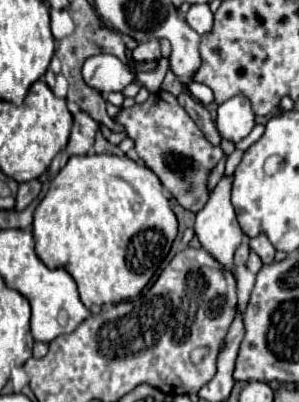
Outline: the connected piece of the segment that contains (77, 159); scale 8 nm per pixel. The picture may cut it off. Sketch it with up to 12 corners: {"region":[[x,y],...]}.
{"region":[[71,156],[35,252],[81,302],[123,302],[177,236],[157,176]]}

